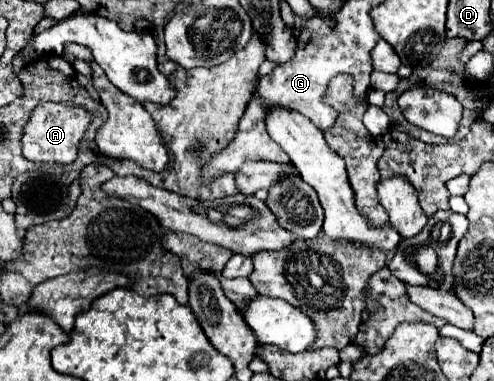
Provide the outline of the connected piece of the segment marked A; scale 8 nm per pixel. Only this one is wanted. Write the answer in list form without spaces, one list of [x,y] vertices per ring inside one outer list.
[[[54,102],[38,106],[30,124],[26,124],[26,128],[24,128],[24,136],[22,136],[24,158],[34,164],[48,164],[48,166],[72,164],[78,156],[78,146],[80,146],[84,132],[92,124],[92,118],[94,116],[84,106],[54,104]]]

